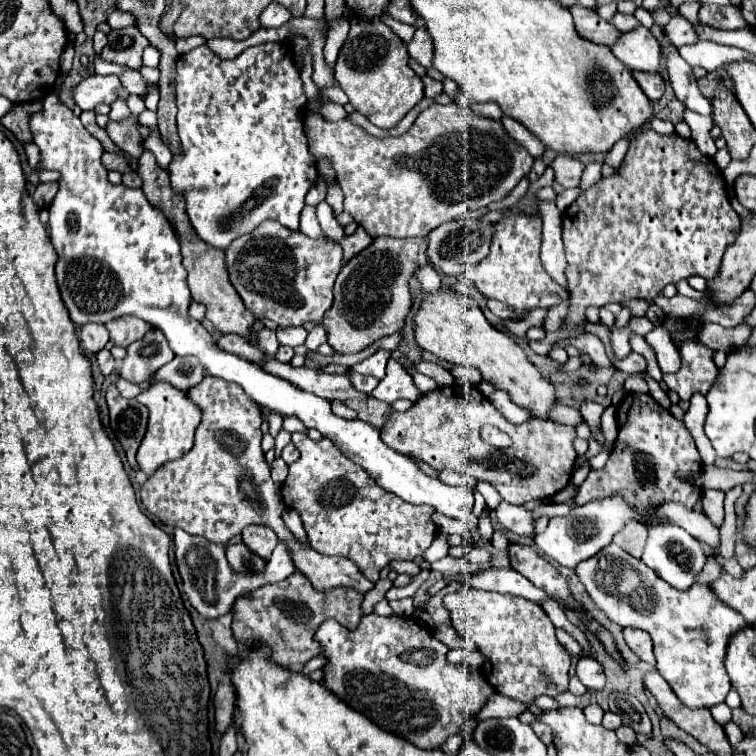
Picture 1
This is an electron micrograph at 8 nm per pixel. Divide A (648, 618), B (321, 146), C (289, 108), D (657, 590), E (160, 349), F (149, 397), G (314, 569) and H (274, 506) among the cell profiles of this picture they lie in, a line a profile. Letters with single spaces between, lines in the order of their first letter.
A D
B
C
E
F
G H

